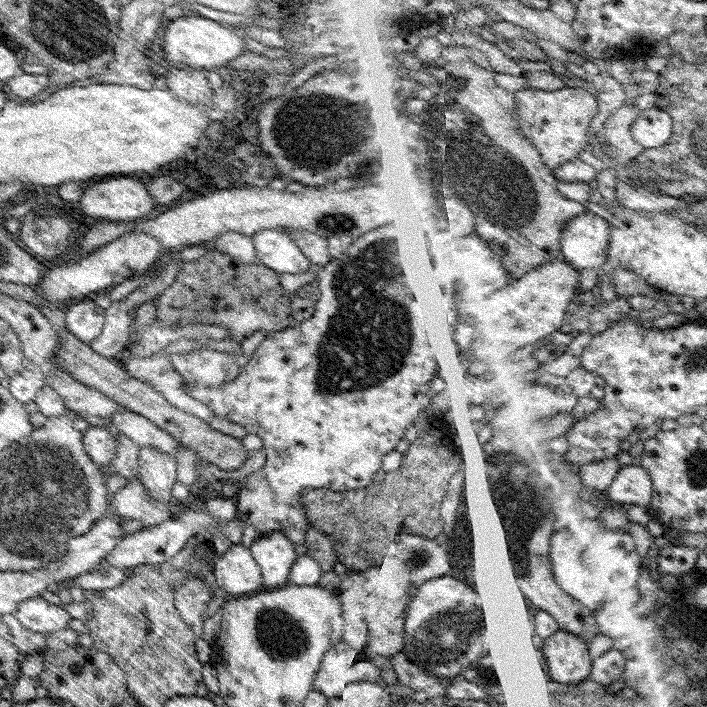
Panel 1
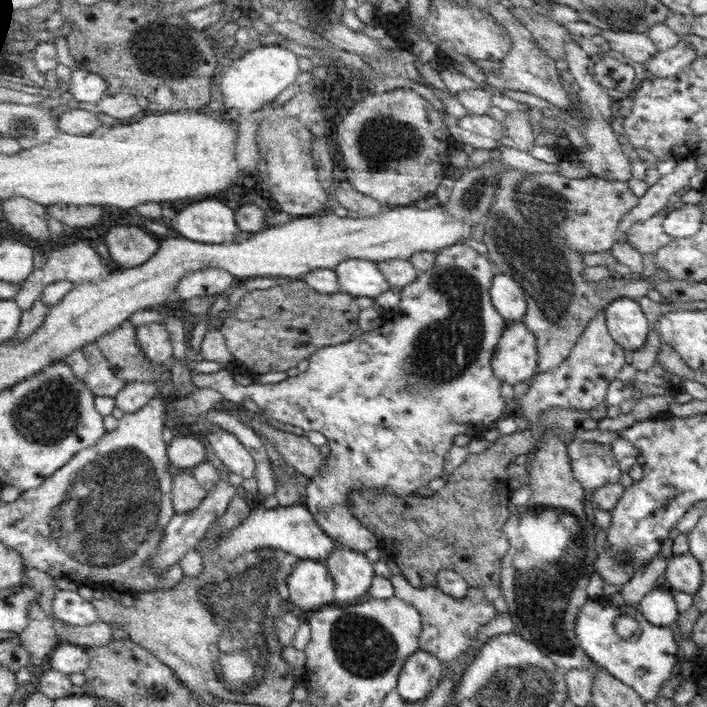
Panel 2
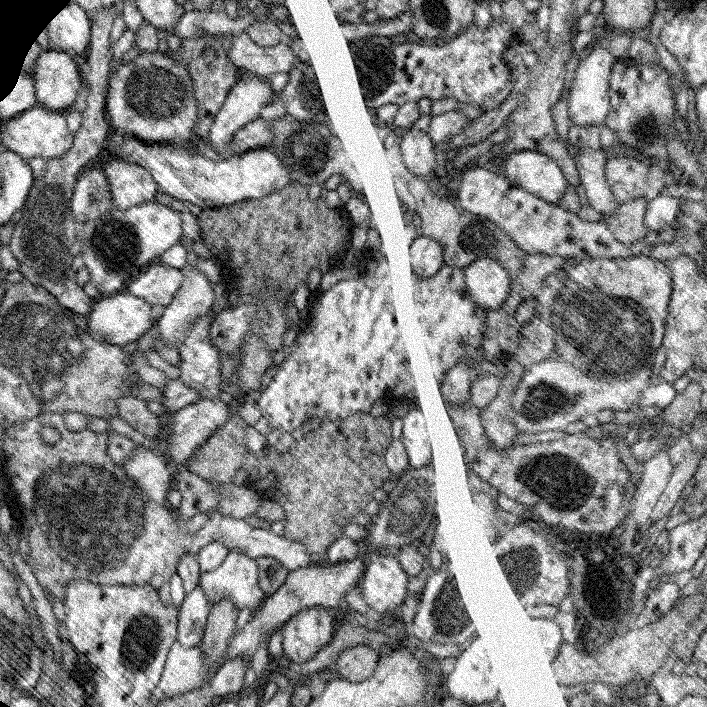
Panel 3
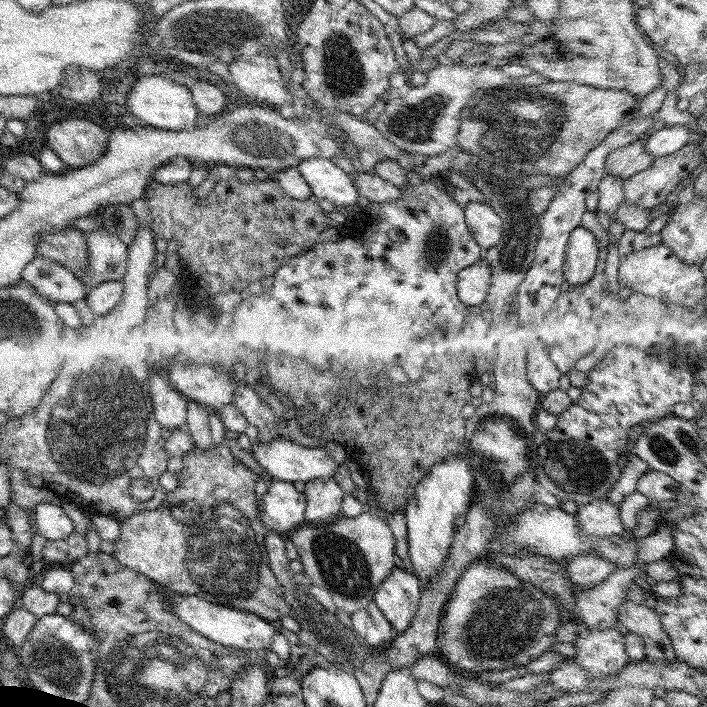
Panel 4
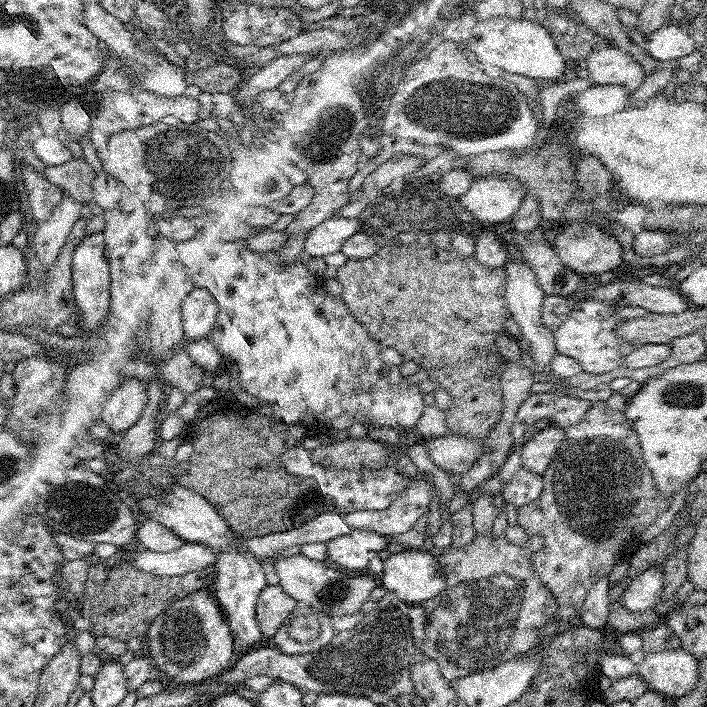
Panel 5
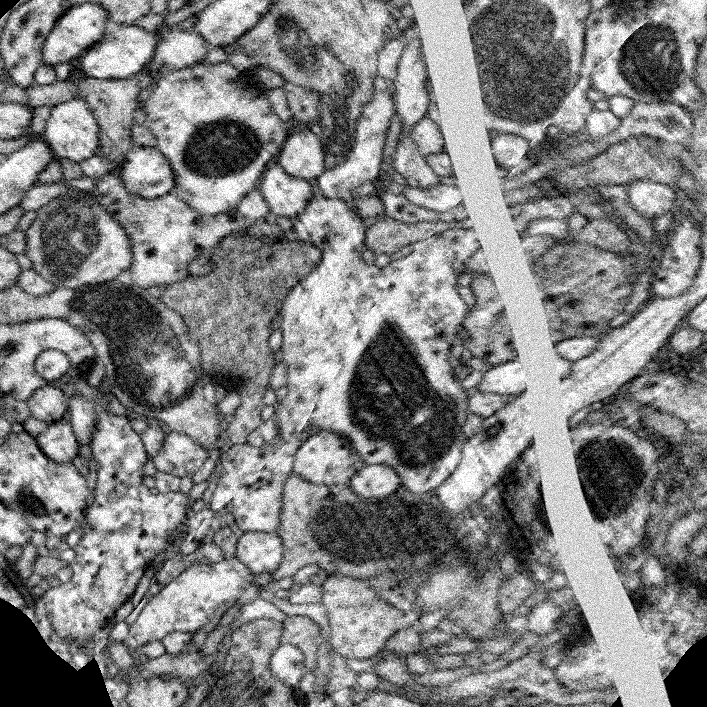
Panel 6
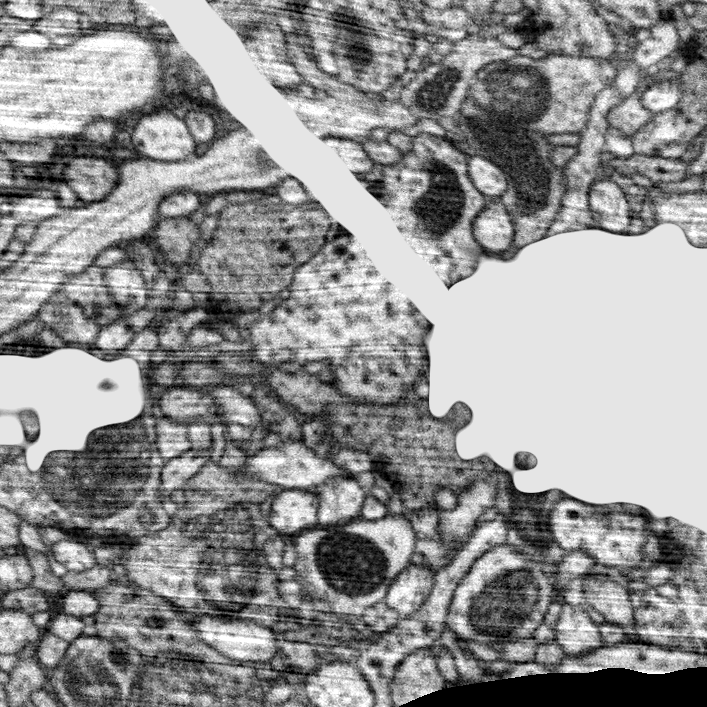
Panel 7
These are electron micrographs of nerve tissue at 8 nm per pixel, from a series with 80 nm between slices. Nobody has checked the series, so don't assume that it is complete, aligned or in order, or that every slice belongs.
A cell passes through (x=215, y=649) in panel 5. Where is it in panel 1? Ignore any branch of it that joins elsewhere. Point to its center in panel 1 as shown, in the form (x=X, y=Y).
(x=450, y=627)

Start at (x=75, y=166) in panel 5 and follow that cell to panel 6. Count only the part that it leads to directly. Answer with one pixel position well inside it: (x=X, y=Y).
(x=301, y=632)

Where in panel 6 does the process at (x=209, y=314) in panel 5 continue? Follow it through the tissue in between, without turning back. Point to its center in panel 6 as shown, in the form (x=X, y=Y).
(x=320, y=459)

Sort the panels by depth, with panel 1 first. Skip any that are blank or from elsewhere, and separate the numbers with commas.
1, 6, 2, 7, 4, 3, 5

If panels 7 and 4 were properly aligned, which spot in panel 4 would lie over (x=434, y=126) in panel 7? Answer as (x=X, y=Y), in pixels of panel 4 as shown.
(x=422, y=158)

